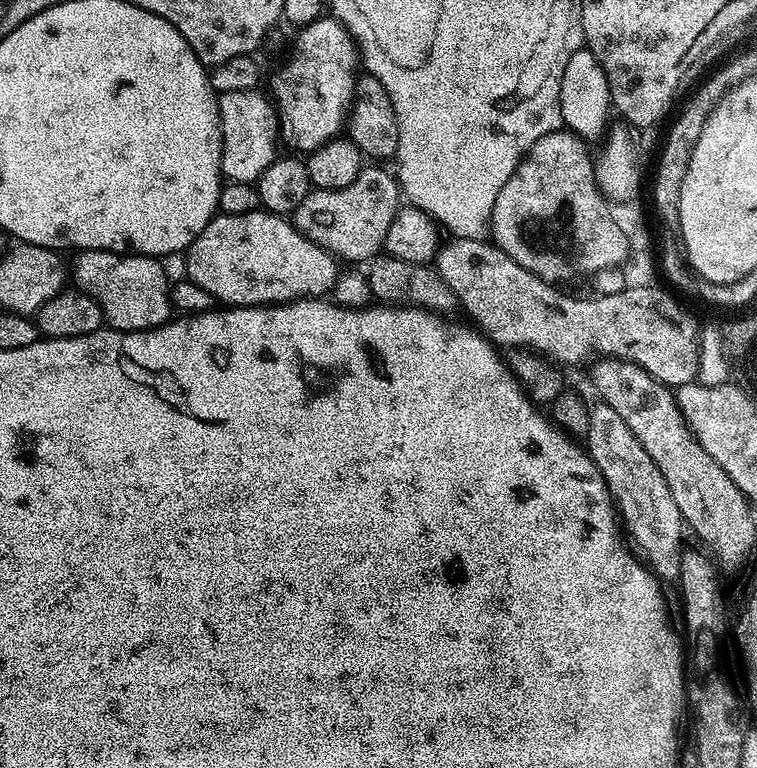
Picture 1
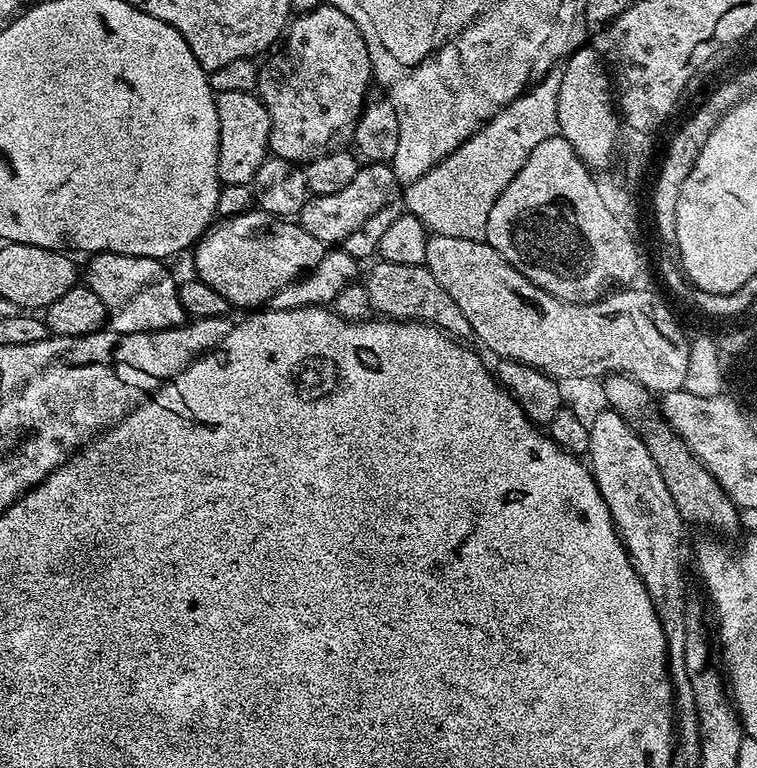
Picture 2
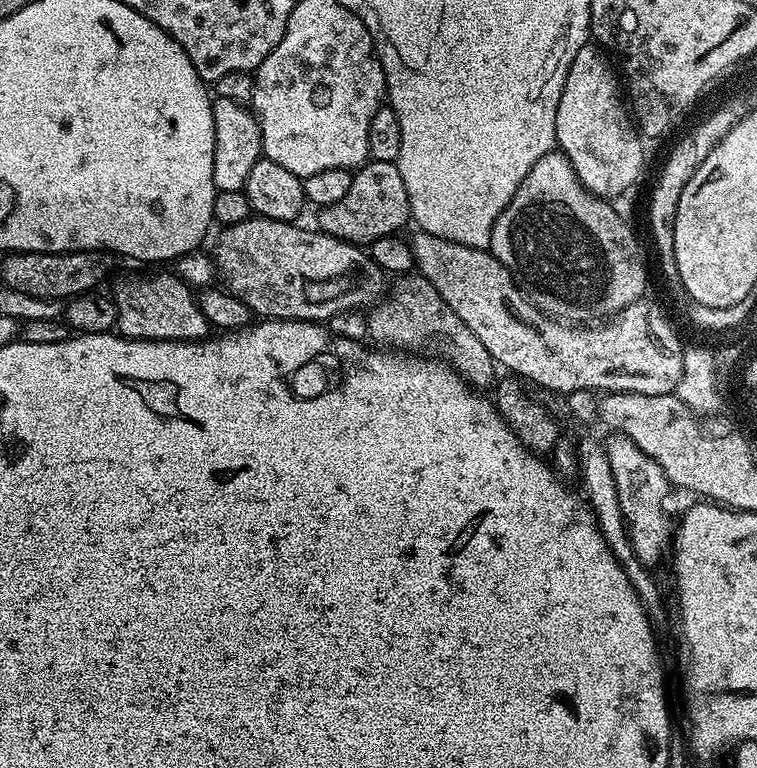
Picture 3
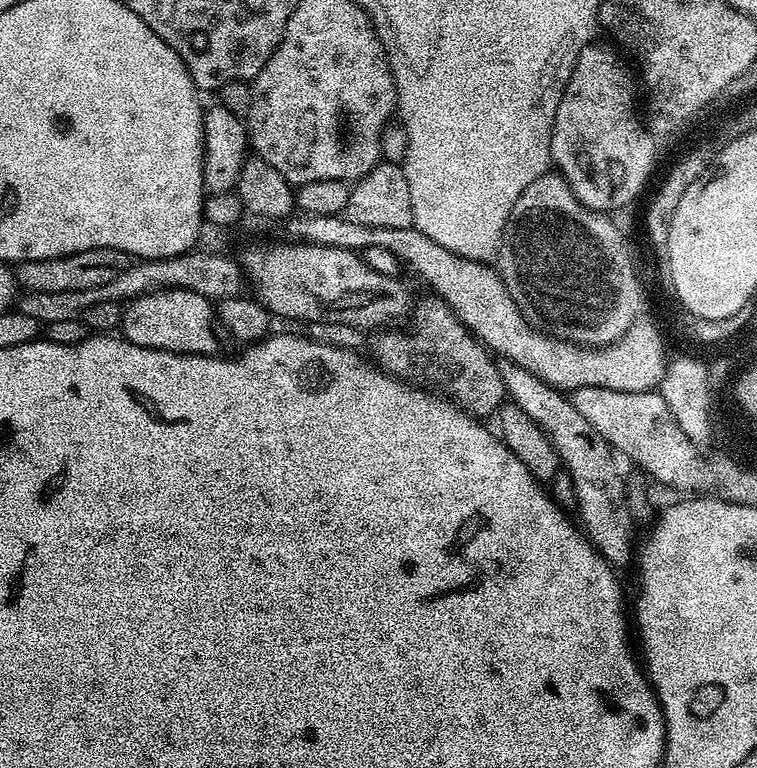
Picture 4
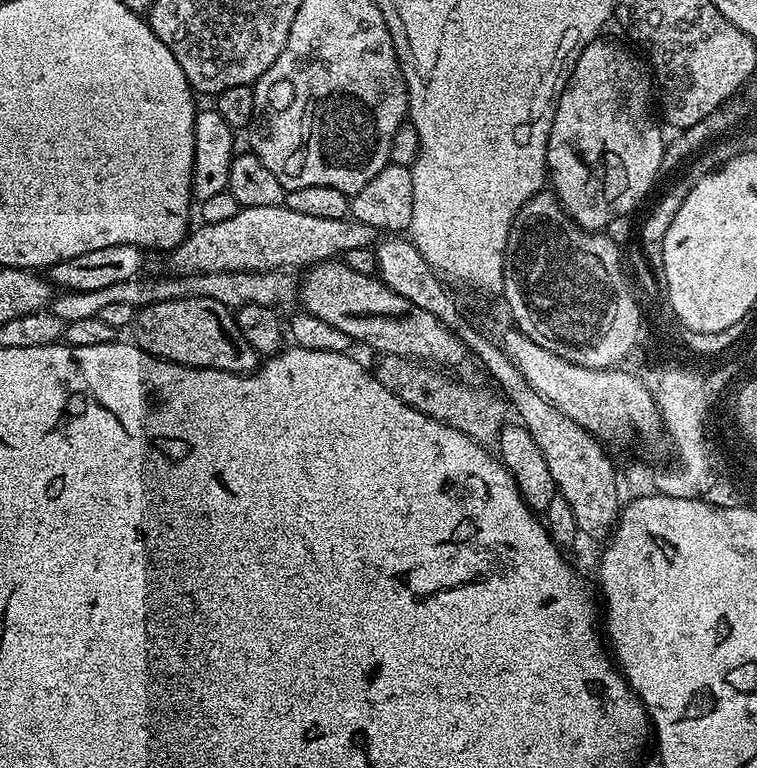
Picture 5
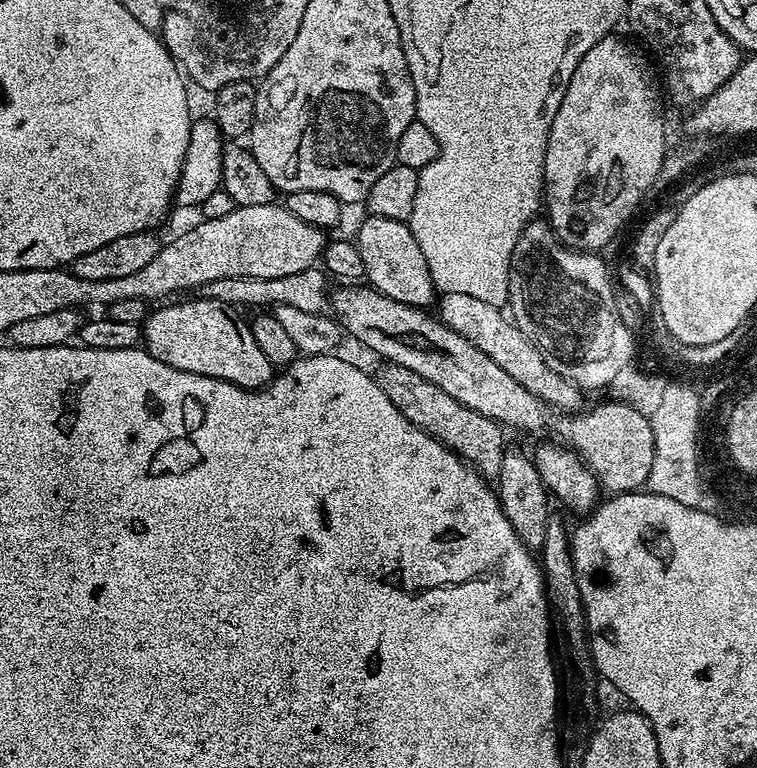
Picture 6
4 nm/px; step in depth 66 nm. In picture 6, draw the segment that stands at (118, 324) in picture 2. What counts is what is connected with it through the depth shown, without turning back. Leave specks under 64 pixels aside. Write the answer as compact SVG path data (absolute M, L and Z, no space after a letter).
M184 298L181 304L172 304L176 302L168 302L163 306L156 306L149 311L147 320L144 321L142 325L142 340L146 345L146 350L154 358L158 358L158 362L166 362L170 366L174 366L178 370L186 370L190 374L202 374L206 378L218 378L219 380L225 380L230 382L234 386L239 388L263 388L264 385L272 381L274 375L274 367L270 358L266 358L266 354L262 352L261 347L254 340L254 334L249 330L246 330L246 320L244 322L243 318L239 316L237 309L230 304L219 304L217 300L205 300L203 298L195 298L196 300L186 300L190 298Z

